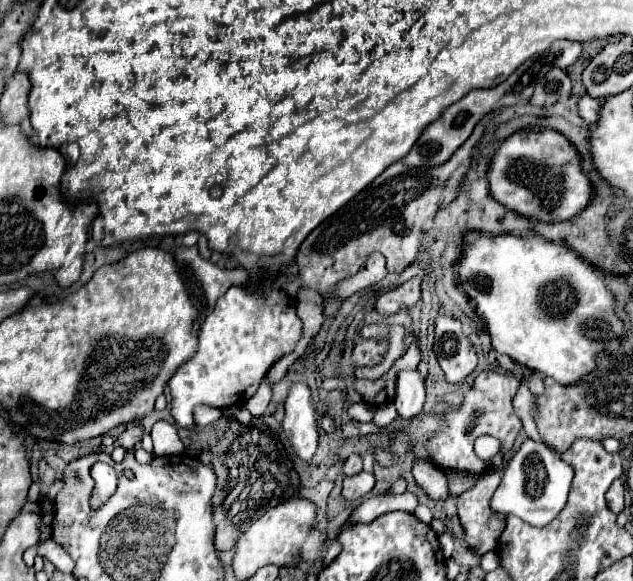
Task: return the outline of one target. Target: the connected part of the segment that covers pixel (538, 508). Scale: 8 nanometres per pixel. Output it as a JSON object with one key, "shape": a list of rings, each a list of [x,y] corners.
{"shape":[[[525,440],[519,452],[505,466],[501,484],[491,498],[491,508],[493,512],[505,516],[513,514],[533,526],[545,526],[563,510],[571,480],[573,480],[573,470],[569,468],[569,464],[561,460],[559,454],[551,452],[541,442]]]}

